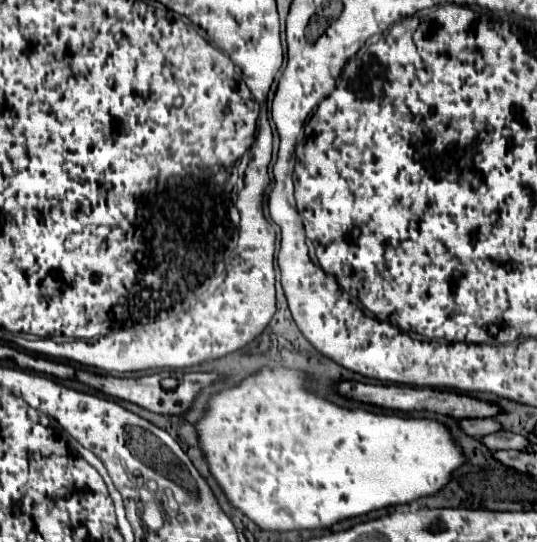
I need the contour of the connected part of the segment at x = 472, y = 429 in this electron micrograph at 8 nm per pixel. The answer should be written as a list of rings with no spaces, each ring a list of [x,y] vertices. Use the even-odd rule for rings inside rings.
[[[464,419],[460,421],[460,427],[472,437],[486,437],[504,429],[496,419]]]

